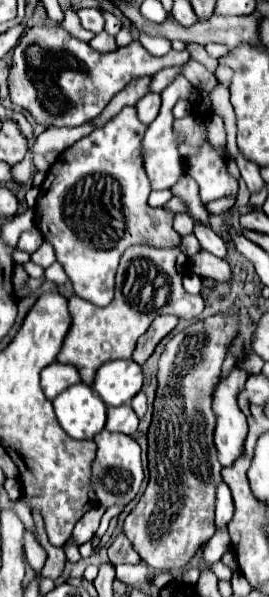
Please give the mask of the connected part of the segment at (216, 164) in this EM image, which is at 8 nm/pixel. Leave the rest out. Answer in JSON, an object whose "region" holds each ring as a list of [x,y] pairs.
{"region":[[[209,142],[203,144],[197,156],[187,158],[187,174],[199,184],[203,204],[237,192],[237,182],[227,174],[225,162],[217,156]]]}

